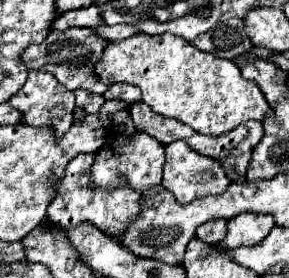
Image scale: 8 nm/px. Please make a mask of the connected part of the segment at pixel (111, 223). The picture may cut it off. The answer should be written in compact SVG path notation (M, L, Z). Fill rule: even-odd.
M77 155L77 157L73 157L73 161L69 161L65 175L55 183L55 197L51 199L47 217L51 223L61 225L61 227L73 227L81 221L89 221L97 229L107 233L109 237L117 237L139 215L141 193L127 187L125 181L121 181L121 185L111 193L93 189L89 183L89 171L91 171L93 159L95 159L95 155Z

